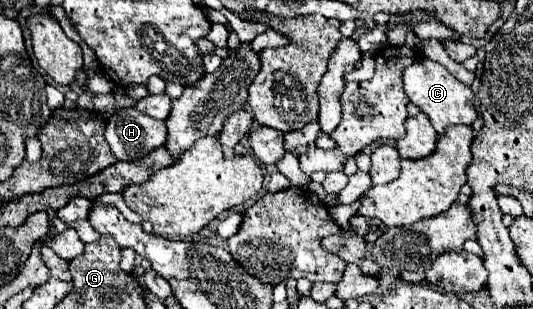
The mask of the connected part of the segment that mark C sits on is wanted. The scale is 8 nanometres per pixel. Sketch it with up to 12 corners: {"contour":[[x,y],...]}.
{"contour":[[419,56],[405,94],[437,134],[477,120],[471,88]]}

